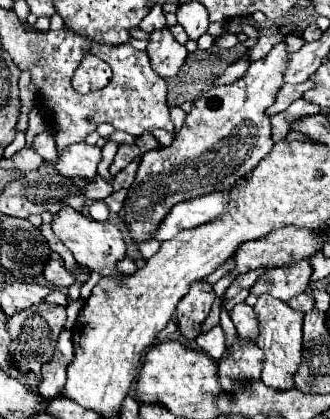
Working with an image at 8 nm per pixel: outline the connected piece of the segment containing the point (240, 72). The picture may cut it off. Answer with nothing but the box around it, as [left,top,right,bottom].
[213,56,249,86]

